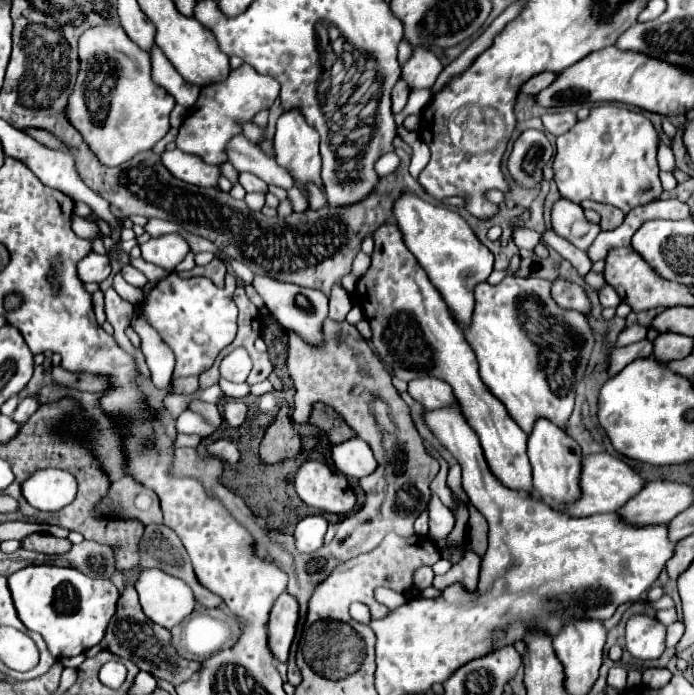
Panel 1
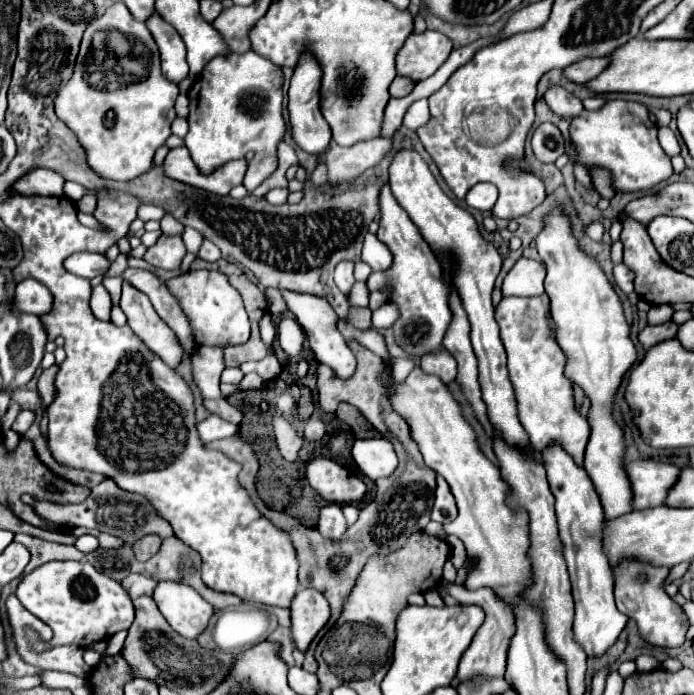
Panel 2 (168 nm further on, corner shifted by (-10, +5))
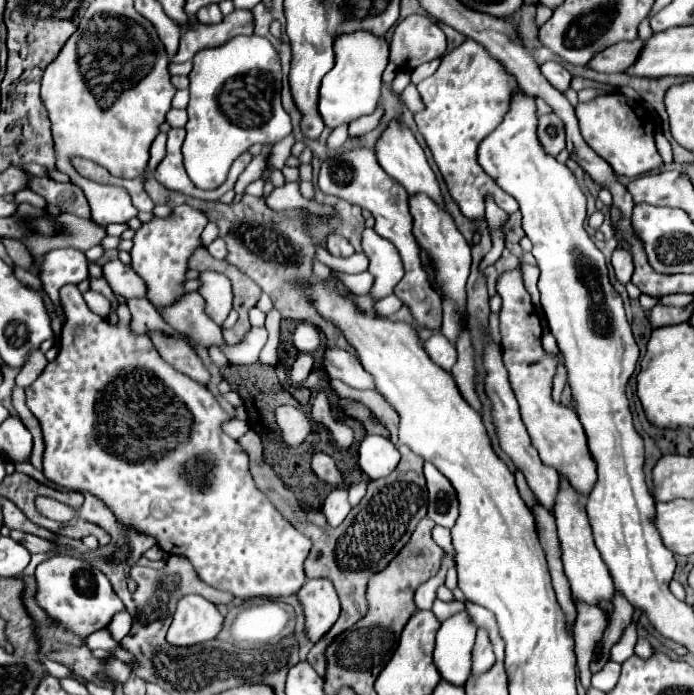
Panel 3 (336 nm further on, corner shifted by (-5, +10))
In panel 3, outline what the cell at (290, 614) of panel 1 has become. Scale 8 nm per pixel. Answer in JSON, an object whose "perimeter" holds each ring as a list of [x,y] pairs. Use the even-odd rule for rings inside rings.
{"perimeter":[[[305,580],[297,592],[305,614],[305,632],[311,642],[317,642],[339,618],[339,598],[329,580]]]}

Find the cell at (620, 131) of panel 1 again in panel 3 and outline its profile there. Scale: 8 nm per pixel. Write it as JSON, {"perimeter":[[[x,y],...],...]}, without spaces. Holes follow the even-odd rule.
{"perimeter":[[[607,94],[607,96],[599,96],[585,104],[577,104],[575,116],[577,116],[583,140],[603,160],[607,160],[619,176],[637,178],[641,174],[653,172],[663,166],[663,160],[655,148],[653,118],[643,118],[637,112],[637,108],[631,102],[627,102],[623,94]]]}

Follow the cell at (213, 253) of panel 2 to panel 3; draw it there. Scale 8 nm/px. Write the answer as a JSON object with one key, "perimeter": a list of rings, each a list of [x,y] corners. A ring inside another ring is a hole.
{"perimeter":[[[215,238],[215,240],[207,246],[207,250],[209,250],[209,254],[211,254],[213,258],[217,258],[217,260],[223,260],[223,258],[225,258],[225,254],[227,254],[225,242],[223,242],[221,238]]]}

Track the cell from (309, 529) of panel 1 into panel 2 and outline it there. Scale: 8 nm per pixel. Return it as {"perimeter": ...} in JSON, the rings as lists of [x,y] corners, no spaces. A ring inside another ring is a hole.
{"perimeter":[[[330,503],[330,505],[322,507],[320,521],[318,521],[318,529],[328,539],[340,539],[344,535],[344,531],[348,529],[346,519],[342,515],[342,505]]]}

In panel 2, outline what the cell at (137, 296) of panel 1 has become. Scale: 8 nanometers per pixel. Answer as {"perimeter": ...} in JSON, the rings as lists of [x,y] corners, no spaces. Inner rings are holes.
{"perimeter":[[[124,283],[120,307],[128,317],[128,325],[148,345],[148,349],[152,349],[166,365],[176,369],[184,359],[184,349],[180,347],[176,333],[172,333],[172,329],[156,315],[148,297]]]}

